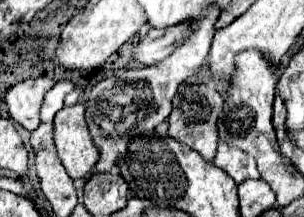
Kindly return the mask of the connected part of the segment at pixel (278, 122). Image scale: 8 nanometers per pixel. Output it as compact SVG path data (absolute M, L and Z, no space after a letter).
M275 92L275 102L273 102L273 126L277 132L277 138L283 140L287 136L287 128L285 128L285 120L287 120L287 110L285 104L279 96L279 92Z

